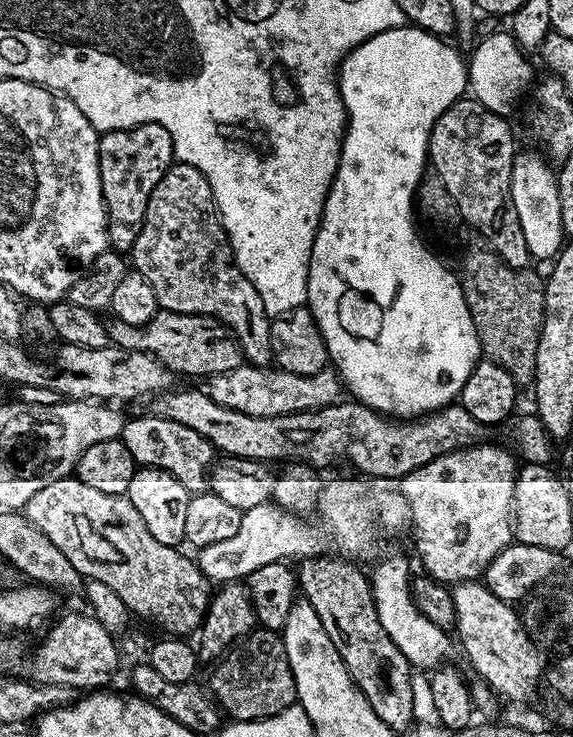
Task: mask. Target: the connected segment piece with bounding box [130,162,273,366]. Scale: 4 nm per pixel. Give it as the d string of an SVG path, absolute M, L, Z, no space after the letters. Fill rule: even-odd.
M176 162L166 170L166 174L162 174L158 186L154 186L146 202L146 218L142 222L142 230L136 232L130 264L146 278L146 282L150 282L157 305L163 311L213 316L232 331L232 337L240 344L240 351L247 363L261 366L273 363L270 317L262 306L262 298L258 298L258 290L254 290L250 278L246 278L246 274L242 274L242 270L236 265L232 256L232 244L220 223L220 213L216 210L210 182L206 182L202 170Z

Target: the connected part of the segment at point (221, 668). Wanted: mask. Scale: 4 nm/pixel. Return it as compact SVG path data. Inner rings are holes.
M256 628L241 641L241 644L230 648L227 654L213 667L215 668L208 682L209 691L220 705L221 711L233 721L256 721L264 717L273 717L283 709L291 708L296 701L293 671L290 670L286 657L283 637L268 629Z

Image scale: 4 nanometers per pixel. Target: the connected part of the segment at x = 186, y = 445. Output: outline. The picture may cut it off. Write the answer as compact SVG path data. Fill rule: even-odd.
M151 414L136 416L124 425L122 437L126 450L135 458L137 465L145 468L161 468L169 472L190 494L205 491L210 480L210 469L213 467L214 449L202 434L190 430L190 426L182 426L178 422L170 422L166 418L158 418Z

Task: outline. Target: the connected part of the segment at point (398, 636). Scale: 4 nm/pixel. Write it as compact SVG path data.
M392 556L389 560L382 561L370 572L370 583L372 597L378 610L378 622L382 622L382 630L390 634L394 646L402 650L413 669L433 670L443 665L449 659L447 656L452 652L452 644L454 648L453 637L428 621L412 601L407 562L400 556Z

